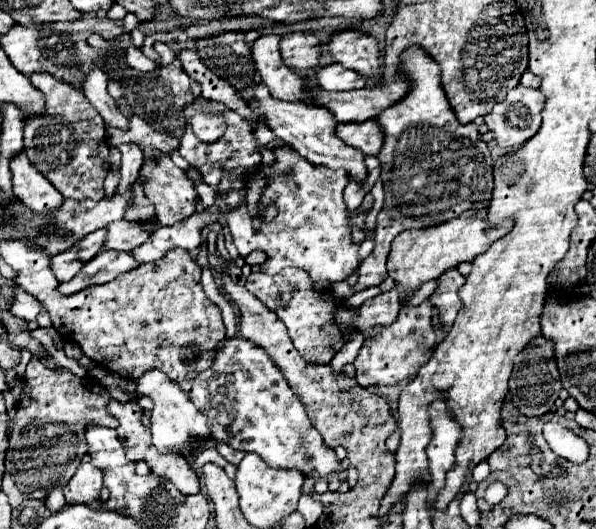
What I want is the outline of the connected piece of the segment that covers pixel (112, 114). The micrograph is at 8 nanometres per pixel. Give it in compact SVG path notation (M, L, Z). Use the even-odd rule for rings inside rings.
M90 67L86 79L82 81L82 89L88 101L98 109L98 113L106 121L106 125L114 125L120 129L128 127L128 119L122 115L122 111L118 111L116 101L108 93L108 75L100 67Z

